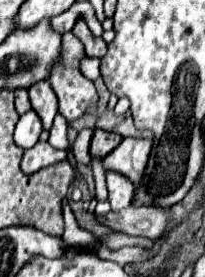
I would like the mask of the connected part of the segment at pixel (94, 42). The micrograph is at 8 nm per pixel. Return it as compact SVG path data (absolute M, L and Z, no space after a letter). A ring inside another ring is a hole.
M77 21L75 27L73 27L73 35L83 43L87 57L101 57L101 55L105 55L107 43L105 43L101 37L95 37L95 35L89 31L89 27L85 27L85 23Z

